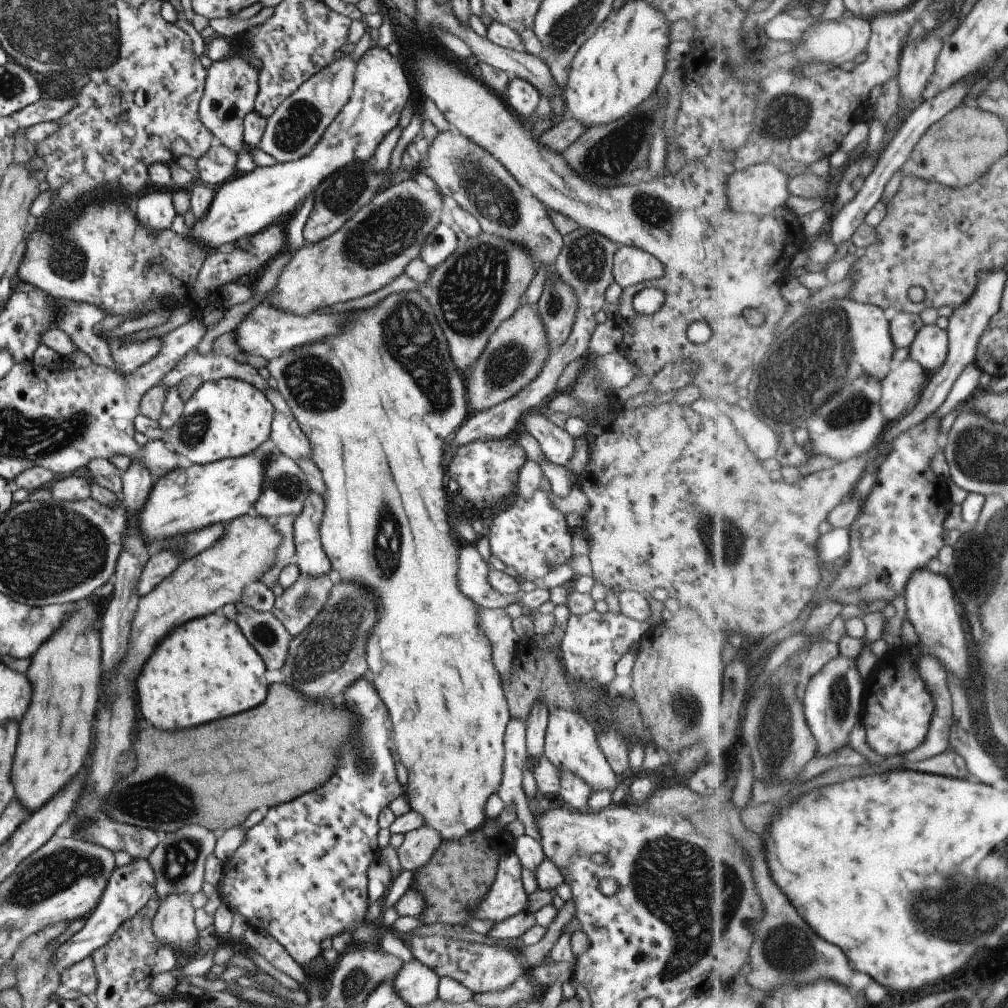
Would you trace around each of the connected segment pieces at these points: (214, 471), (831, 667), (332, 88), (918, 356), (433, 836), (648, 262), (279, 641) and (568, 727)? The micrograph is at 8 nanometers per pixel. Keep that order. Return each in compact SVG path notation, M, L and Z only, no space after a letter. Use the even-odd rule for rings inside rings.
M253 451L239 458L173 468L154 481L141 510L137 512L137 524L140 524L137 532L141 534L148 554L159 551L159 542L165 542L167 538L197 532L213 524L225 524L245 515L261 494L265 462L267 454Z
M838 654L833 660L827 662L817 674L811 676L804 692L804 711L808 724L817 738L819 754L829 756L839 748L846 748L853 728L862 722L865 686L864 680L859 676L856 659Z
M350 52L331 61L331 64L300 84L293 94L283 100L277 110L266 118L266 125L257 147L278 163L297 160L309 154L351 94L355 72L352 56Z
M935 324L924 325L910 346L910 358L919 362L927 372L939 370L948 356L948 331Z
M427 826L407 831L396 852L401 870L409 870L413 873L414 870L427 864L441 841L439 832L433 828L427 828Z
M635 246L617 247L613 255L611 274L620 288L655 280L663 274L663 266L649 253Z
M239 603L233 619L249 646L261 657L265 668L275 672L283 666L287 656L290 634L272 612L255 612Z
M553 708L548 712L548 722L544 732L543 754L555 768L563 768L579 777L589 790L613 792L620 781L615 778L609 764L596 741L597 728L588 717L575 714L571 710Z

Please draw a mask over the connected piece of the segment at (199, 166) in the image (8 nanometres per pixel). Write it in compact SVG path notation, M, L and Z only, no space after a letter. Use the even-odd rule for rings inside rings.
M213 143L203 156L196 158L194 179L216 187L229 181L238 174L235 170L237 155L237 152Z

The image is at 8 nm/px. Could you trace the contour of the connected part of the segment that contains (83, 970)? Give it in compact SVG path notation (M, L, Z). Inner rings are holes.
M90 956L77 960L77 964L67 966L60 972L61 989L78 990L83 996L93 997L96 986L96 976Z

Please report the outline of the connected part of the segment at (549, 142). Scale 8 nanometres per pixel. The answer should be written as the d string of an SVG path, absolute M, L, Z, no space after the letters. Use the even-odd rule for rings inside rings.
M566 115L560 123L551 126L541 136L537 136L537 142L541 142L541 146L545 146L545 148L549 148L553 152L560 153L572 142L575 142L585 130L587 128L579 120L575 120L570 115Z

